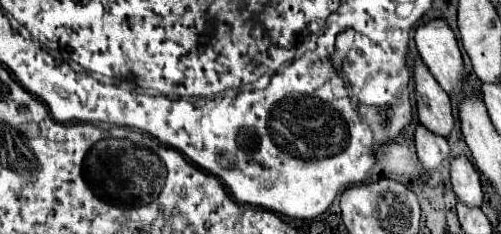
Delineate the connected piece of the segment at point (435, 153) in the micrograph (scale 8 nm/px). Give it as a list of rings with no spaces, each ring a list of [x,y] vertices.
[[[419,126],[415,132],[415,146],[417,146],[419,162],[429,172],[439,168],[441,162],[445,158],[449,158],[449,152],[451,152],[445,138],[435,136],[433,132],[427,132],[427,128],[423,128],[423,126]]]

